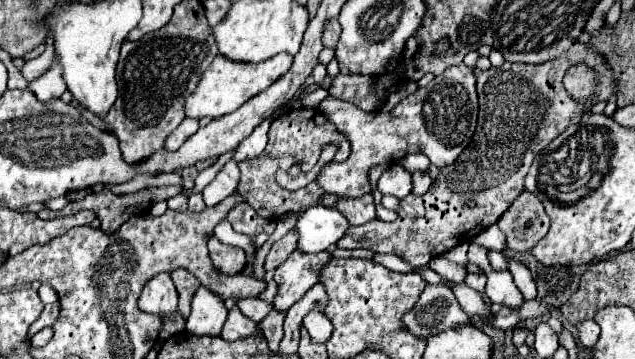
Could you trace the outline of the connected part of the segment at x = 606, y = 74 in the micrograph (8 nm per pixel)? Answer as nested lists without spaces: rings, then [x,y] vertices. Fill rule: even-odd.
[[[581,42],[543,64],[505,62],[501,68],[491,66],[485,72],[475,70],[479,118],[469,148],[461,152],[453,166],[449,164],[439,168],[439,174],[425,196],[405,196],[399,202],[397,220],[383,222],[373,218],[369,224],[353,226],[345,232],[345,236],[341,236],[337,246],[347,250],[365,248],[371,252],[391,252],[413,266],[425,266],[431,258],[445,254],[461,242],[469,242],[477,236],[477,232],[497,222],[523,192],[523,180],[533,158],[551,140],[565,132],[565,128],[583,118],[585,106],[567,94],[563,88],[563,76],[569,66],[585,63],[597,72],[597,92],[593,96],[593,104],[615,95],[617,89],[612,70],[605,66],[601,56],[587,50]],[[467,200],[475,200],[477,208],[469,210]]]

